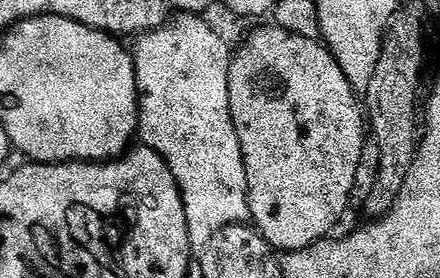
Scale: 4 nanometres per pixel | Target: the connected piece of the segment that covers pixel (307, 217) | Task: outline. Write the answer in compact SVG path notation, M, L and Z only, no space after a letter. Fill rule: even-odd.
M267 26L248 32L246 39L235 49L228 65L228 97L230 98L230 114L234 122L236 137L240 143L240 154L244 159L244 183L248 198L248 215L260 237L268 243L269 249L277 253L301 251L311 244L325 239L328 232L336 224L336 219L344 212L348 204L348 195L352 187L358 184L357 168L360 164L360 152L366 143L366 120L362 115L361 105L352 95L354 89L349 84L344 72L337 66L327 47L316 40L307 40L301 36L290 34L275 26Z

